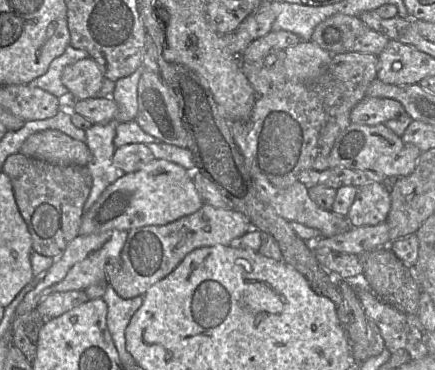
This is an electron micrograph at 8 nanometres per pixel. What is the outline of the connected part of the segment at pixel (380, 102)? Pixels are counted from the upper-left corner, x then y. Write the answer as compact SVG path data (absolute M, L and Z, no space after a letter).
M366 96L352 109L350 121L360 125L377 125L402 114L407 113L399 101Z

